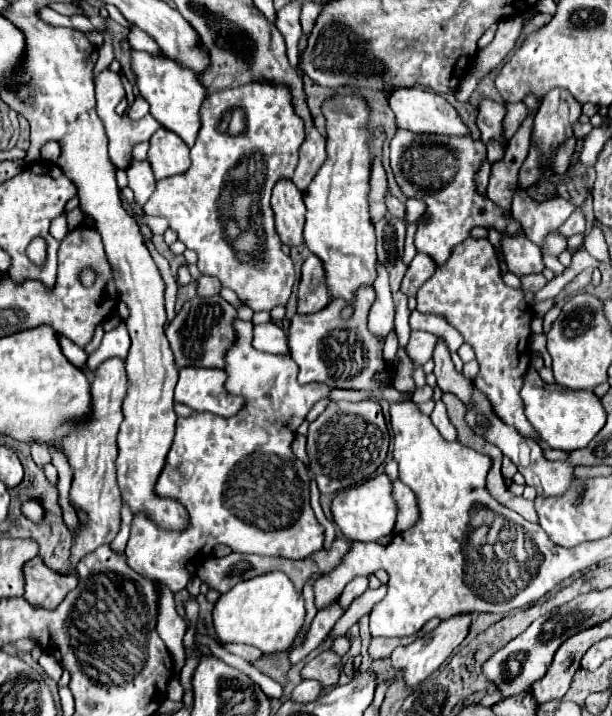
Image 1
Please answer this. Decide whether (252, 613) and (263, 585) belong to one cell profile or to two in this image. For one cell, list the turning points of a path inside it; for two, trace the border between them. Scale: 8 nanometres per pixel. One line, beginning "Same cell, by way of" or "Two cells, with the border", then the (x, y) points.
Same cell, by way of (259, 599)

